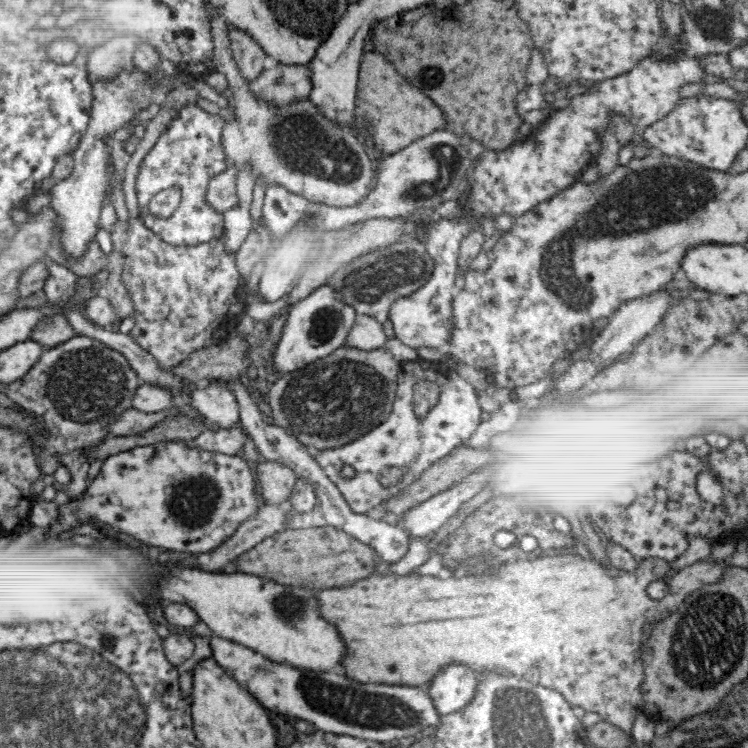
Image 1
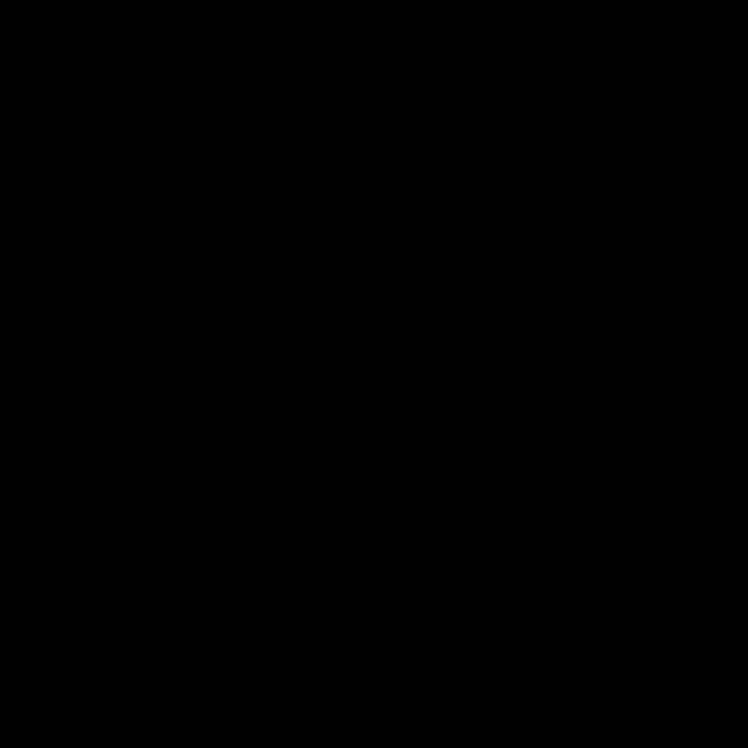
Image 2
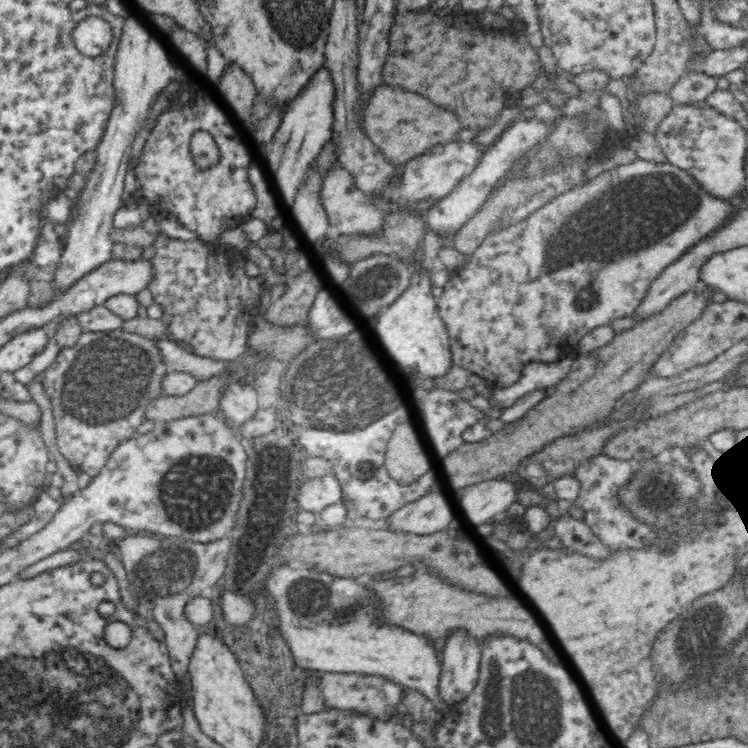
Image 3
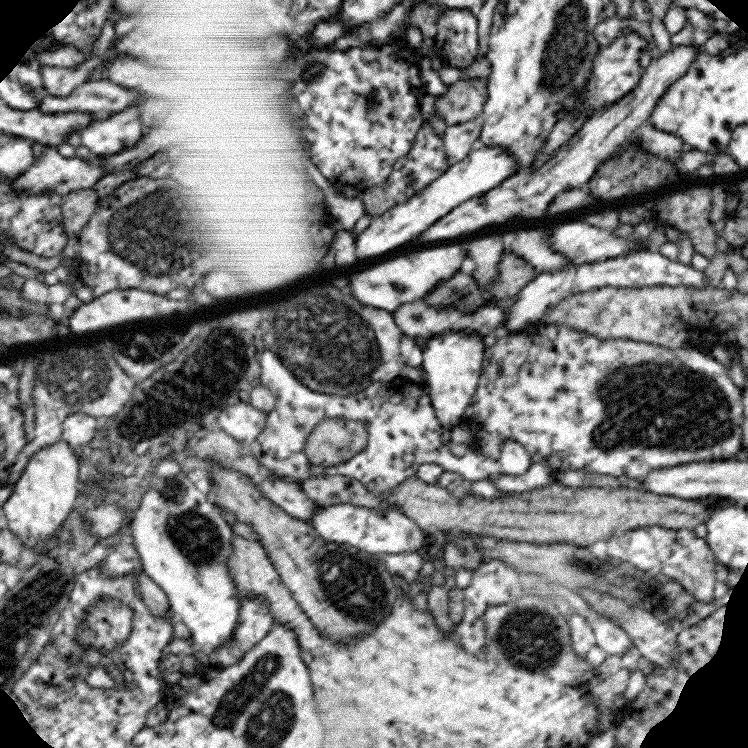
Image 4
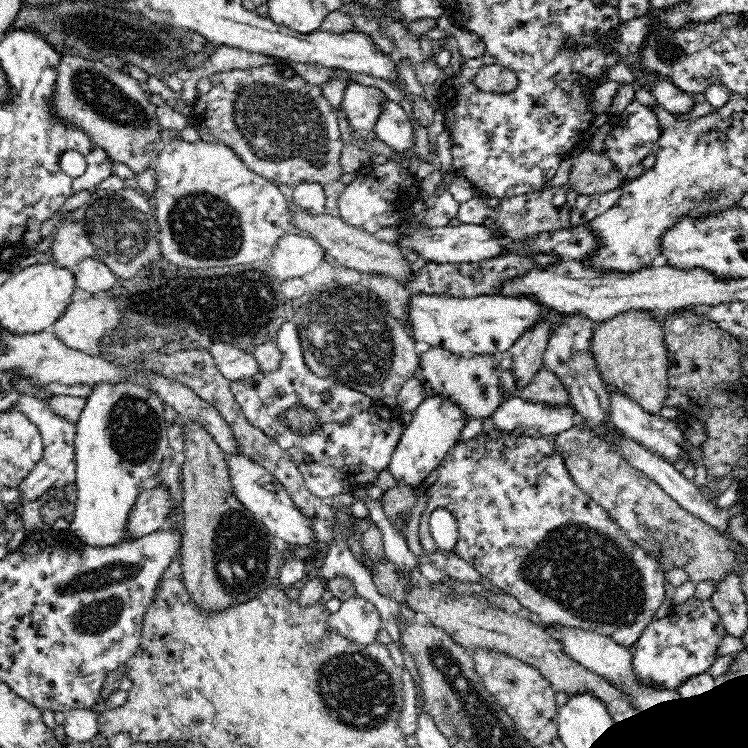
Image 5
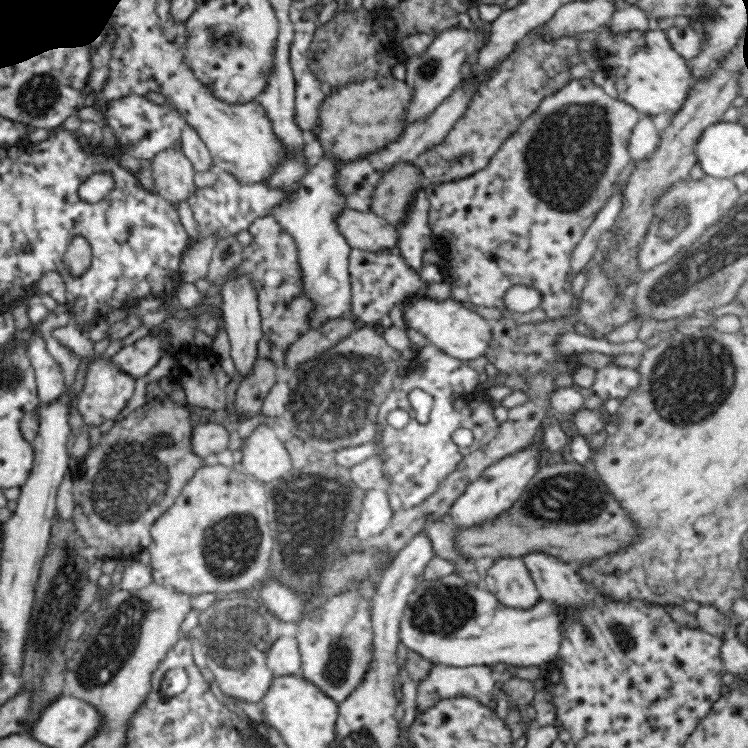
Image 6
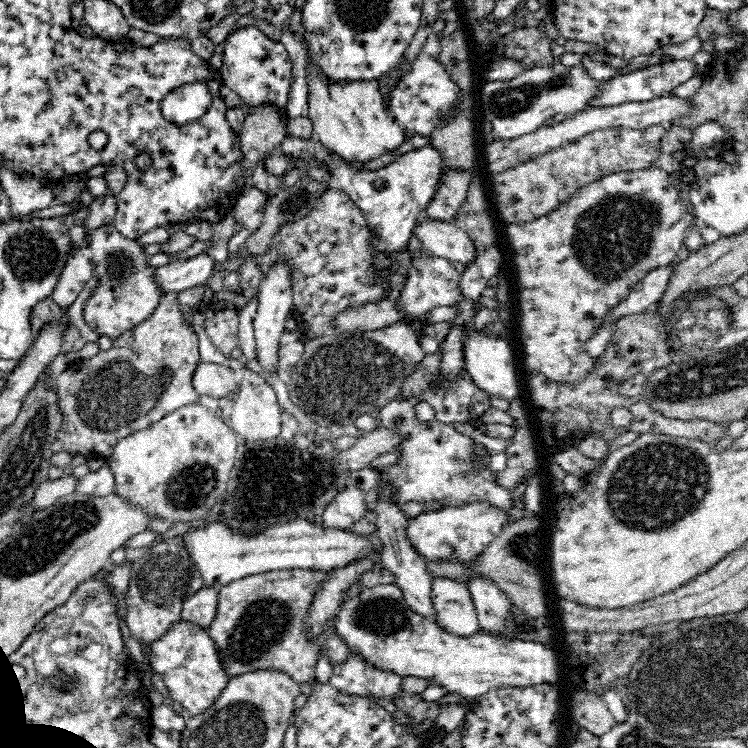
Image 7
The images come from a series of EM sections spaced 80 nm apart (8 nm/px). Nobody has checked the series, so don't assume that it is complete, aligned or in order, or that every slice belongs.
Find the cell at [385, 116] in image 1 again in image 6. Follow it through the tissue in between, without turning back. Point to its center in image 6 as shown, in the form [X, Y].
[355, 121]

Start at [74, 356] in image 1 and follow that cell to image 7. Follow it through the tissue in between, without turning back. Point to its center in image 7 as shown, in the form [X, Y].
[146, 374]

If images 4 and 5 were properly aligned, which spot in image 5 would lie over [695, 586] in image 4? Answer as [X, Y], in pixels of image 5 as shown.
[523, 735]

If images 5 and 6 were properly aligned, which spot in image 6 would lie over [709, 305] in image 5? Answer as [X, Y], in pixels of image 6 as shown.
[294, 42]

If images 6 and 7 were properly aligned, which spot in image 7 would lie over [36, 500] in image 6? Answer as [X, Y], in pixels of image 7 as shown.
[18, 381]

